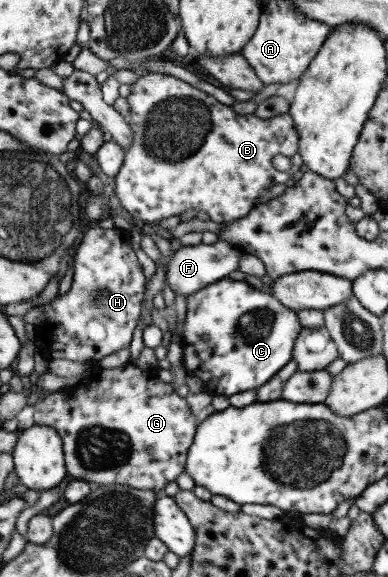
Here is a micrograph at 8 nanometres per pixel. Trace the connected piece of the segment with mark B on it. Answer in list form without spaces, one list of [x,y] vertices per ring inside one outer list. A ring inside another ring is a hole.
[[[144,72],[141,74],[141,77],[138,77],[135,82],[129,85],[129,89],[129,95],[125,97],[125,100],[127,100],[126,121],[130,126],[133,137],[131,137],[129,147],[123,153],[123,163],[121,163],[121,167],[119,167],[119,171],[115,174],[112,183],[114,185],[114,195],[123,209],[128,211],[133,218],[140,218],[145,225],[171,217],[171,215],[179,216],[180,213],[187,211],[187,209],[195,209],[195,211],[203,209],[209,216],[209,220],[215,223],[230,222],[245,216],[255,204],[259,203],[257,198],[261,198],[261,194],[263,195],[263,190],[266,187],[271,187],[277,183],[285,183],[287,179],[298,176],[298,169],[302,164],[301,155],[297,153],[299,135],[295,132],[294,124],[289,114],[282,113],[269,119],[261,119],[255,116],[255,114],[240,115],[231,110],[230,106],[220,103],[215,97],[187,84],[185,81],[160,73]],[[274,155],[284,155],[289,158],[290,167],[287,172],[277,171],[273,167],[271,159],[273,159]]]

